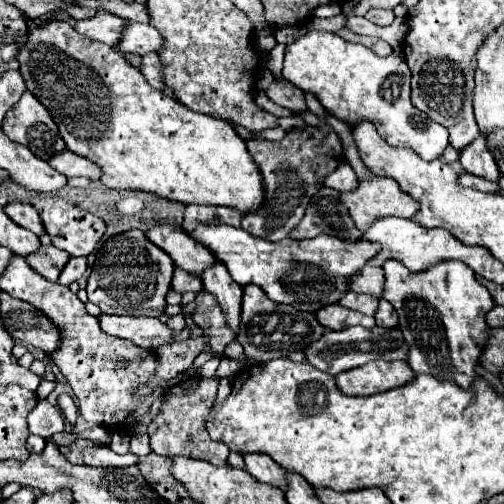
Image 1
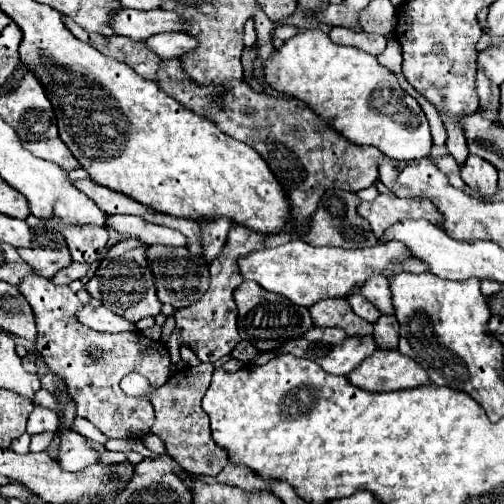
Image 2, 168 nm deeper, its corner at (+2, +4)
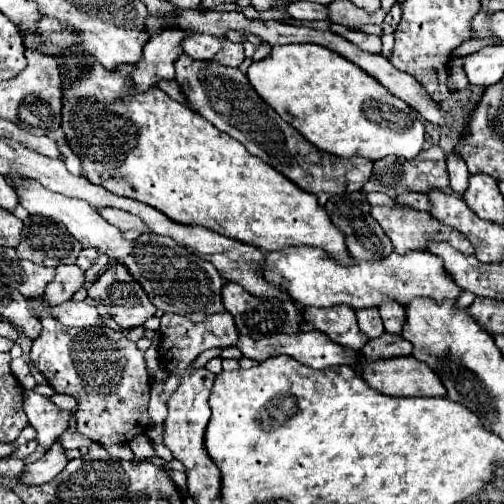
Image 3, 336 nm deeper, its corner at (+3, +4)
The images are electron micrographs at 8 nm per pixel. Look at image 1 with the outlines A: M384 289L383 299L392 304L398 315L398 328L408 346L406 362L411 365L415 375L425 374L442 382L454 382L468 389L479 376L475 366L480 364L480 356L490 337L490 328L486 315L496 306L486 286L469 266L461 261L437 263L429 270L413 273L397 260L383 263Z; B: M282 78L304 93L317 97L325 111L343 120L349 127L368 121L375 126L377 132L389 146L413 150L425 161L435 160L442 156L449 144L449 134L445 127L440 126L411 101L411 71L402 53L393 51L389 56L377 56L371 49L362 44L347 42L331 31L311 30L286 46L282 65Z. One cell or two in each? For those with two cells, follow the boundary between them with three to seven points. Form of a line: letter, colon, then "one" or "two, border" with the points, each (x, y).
A: one
B: one

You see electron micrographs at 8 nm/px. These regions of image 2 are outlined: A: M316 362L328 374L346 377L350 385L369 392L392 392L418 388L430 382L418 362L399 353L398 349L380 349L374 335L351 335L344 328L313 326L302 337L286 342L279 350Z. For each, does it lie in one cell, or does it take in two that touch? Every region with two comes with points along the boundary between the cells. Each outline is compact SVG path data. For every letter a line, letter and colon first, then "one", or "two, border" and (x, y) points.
A: two, border (379, 349), (365, 357), (345, 376)

